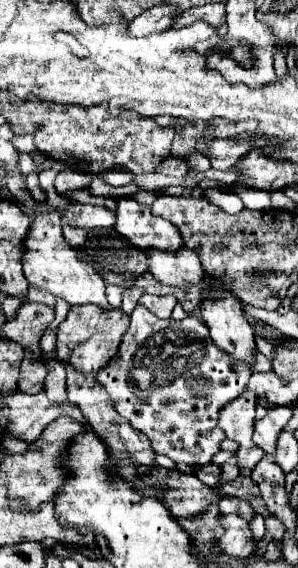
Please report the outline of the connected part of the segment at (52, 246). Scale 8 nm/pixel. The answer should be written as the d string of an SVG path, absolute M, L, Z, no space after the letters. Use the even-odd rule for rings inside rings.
M57 212L37 214L33 218L33 226L25 240L25 248L27 250L21 258L23 272L25 272L25 278L29 280L29 284L33 284L37 290L47 290L53 296L65 300L69 306L95 304L103 310L111 310L111 304L105 298L103 278L93 270L91 264L79 262L75 250L67 244L67 240L61 234L61 220L59 220Z

